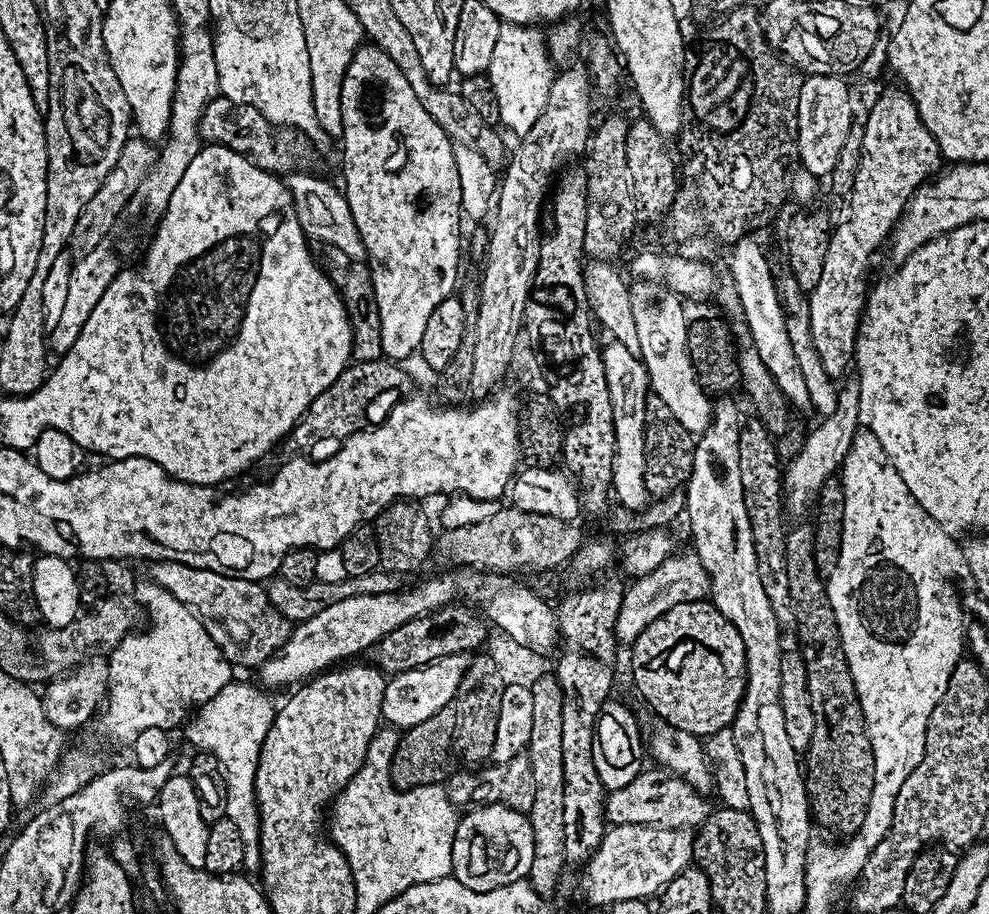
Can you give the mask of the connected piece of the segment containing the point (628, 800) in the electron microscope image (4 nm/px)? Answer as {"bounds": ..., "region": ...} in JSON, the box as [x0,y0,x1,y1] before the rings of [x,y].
{"bounds":[604,770,710,829],"region":[[[641,770],[630,782],[621,788],[611,789],[604,801],[604,815],[609,825],[650,824],[658,828],[695,829],[707,819],[710,805],[687,784],[683,775],[668,770],[648,772]]]}

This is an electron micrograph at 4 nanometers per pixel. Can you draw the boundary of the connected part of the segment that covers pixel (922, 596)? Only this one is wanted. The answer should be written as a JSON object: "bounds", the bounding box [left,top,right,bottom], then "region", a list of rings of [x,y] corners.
{"bounds":[826,430,968,728],"region":[[[858,430],[854,434],[854,442],[850,442],[844,467],[840,469],[838,475],[844,487],[844,541],[838,554],[838,566],[834,566],[834,574],[826,578],[826,587],[828,601],[834,610],[842,646],[848,659],[848,669],[856,683],[856,693],[860,695],[861,704],[868,705],[872,709],[872,720],[876,720],[876,724],[900,724],[900,728],[926,728],[930,722],[930,714],[934,714],[934,706],[938,706],[942,694],[946,694],[946,686],[950,682],[954,666],[966,652],[966,612],[961,601],[960,604],[956,601],[951,584],[951,580],[956,580],[959,576],[962,578],[968,576],[964,551],[959,543],[951,544],[953,533],[949,529],[934,518],[930,518],[926,510],[922,510],[922,506],[910,494],[906,482],[902,482],[898,470],[888,461],[886,450],[882,450],[882,442],[878,442],[878,438],[874,438],[872,432]]]}

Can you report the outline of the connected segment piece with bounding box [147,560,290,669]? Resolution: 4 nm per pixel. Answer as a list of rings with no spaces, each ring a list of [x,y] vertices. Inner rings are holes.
[[[153,560],[147,568],[147,579],[174,594],[178,602],[195,614],[229,664],[255,669],[267,662],[288,640],[290,621],[269,604],[263,583],[169,560]]]

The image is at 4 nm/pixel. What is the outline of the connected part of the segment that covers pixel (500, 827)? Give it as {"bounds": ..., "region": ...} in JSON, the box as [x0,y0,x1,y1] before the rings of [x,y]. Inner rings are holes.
{"bounds":[452,804,534,892],"region":[[[504,804],[465,811],[459,817],[454,834],[452,876],[475,892],[498,890],[525,879],[534,857],[533,831],[527,815]]]}

